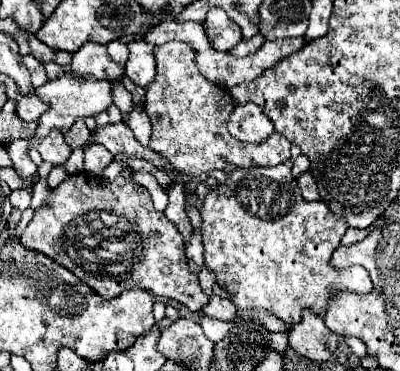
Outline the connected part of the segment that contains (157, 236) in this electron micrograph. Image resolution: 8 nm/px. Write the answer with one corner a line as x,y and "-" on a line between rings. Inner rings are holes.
127,161
121,163
123,171
115,181
77,173
51,189
23,231
23,245
43,251
67,267
103,299
113,299
125,289
139,287
157,297
175,299
191,311
201,311
209,297
187,265
179,229
165,213
155,211
149,191
131,179
133,171
-
153,253
163,253
157,265
153,265

